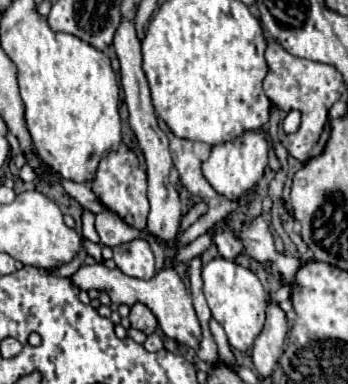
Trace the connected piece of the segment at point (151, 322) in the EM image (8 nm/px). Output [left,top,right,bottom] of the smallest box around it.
[129,304,157,334]

